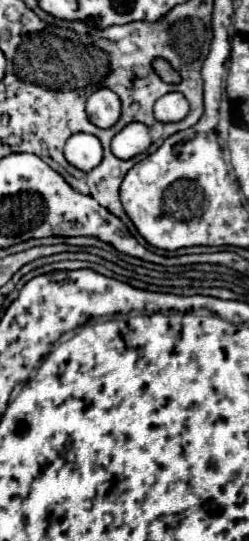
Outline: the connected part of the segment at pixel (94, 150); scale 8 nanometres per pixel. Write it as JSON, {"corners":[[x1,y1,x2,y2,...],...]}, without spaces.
{"corners":[[87,132,73,134,65,144,65,158,75,168,89,172,95,166,99,166,101,158,103,158,101,142,93,134,87,134]]}

